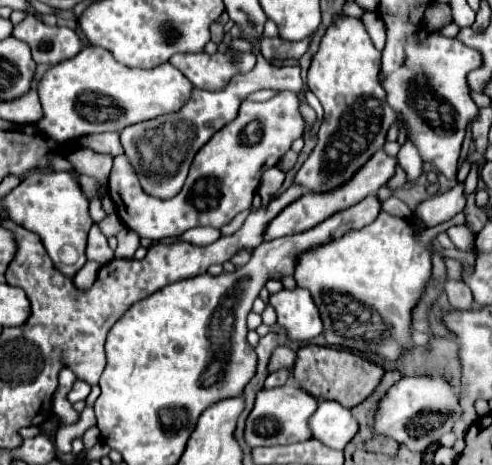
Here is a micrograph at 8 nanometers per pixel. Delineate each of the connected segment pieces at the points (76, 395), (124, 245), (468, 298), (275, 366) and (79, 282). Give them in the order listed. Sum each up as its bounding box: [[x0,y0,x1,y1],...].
[[68,380,90,400],[114,227,140,259],[444,278,474,310],[268,346,296,372],[74,260,100,290]]

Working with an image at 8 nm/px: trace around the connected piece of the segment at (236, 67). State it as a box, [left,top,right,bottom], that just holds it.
[170,50,256,90]

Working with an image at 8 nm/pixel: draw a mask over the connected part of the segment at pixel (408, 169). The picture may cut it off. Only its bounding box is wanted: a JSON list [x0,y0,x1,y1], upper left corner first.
[398,138,424,184]

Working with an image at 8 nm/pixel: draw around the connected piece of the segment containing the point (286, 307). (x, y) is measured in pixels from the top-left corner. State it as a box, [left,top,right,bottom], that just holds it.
[270,288,322,340]

